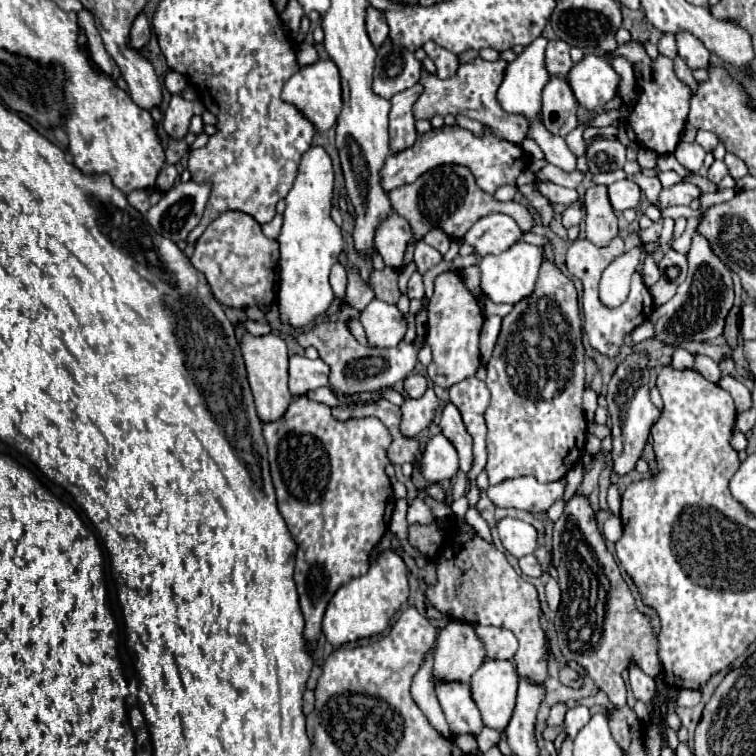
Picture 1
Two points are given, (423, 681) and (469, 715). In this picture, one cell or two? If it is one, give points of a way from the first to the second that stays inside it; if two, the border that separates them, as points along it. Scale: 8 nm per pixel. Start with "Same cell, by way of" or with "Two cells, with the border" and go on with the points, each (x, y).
Two cells, with the border (435, 681), (435, 695), (437, 696), (441, 709), (445, 714), (447, 723), (450, 727), (450, 732)

